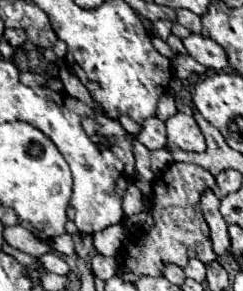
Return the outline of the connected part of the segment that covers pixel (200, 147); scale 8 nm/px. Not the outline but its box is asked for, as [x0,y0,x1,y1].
[165,113,205,151]

